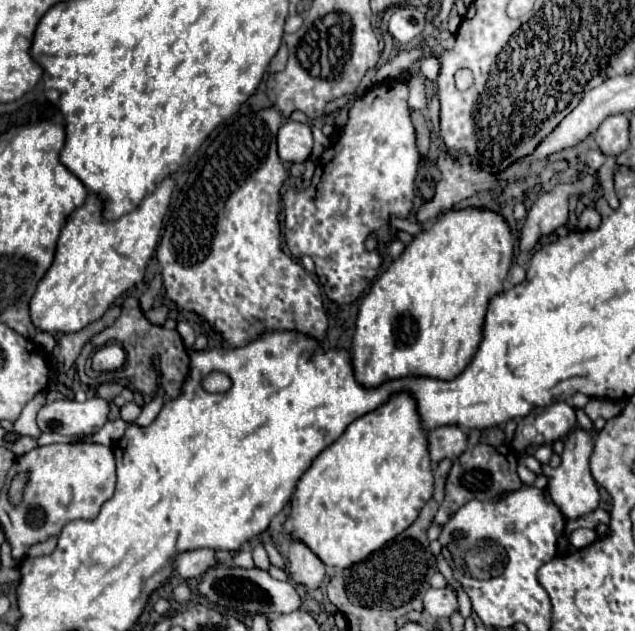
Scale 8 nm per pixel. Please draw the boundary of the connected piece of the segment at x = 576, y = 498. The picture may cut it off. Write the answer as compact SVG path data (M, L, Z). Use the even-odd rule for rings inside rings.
M576 428L574 432L570 432L568 440L564 442L560 466L544 470L544 476L548 478L546 490L550 492L550 498L554 500L554 504L558 506L558 510L562 512L562 516L566 520L578 520L580 516L594 512L600 502L598 486L590 474L590 464L588 464L590 454L592 454L592 436L594 436L594 432L586 432L582 428Z

